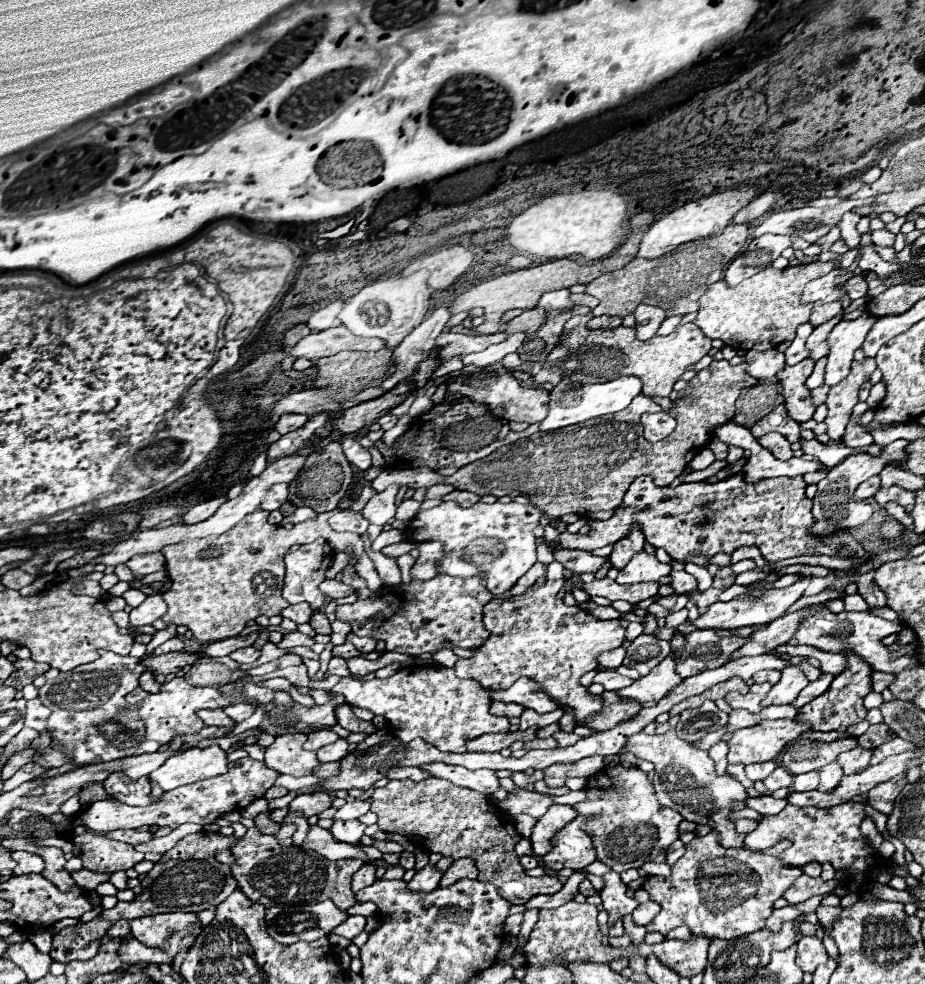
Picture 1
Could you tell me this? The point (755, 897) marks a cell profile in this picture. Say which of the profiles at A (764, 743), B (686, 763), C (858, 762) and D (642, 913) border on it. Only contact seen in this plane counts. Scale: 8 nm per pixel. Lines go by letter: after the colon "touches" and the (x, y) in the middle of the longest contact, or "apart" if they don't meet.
A: apart
B: touches (721, 843)
C: apart
D: touches (657, 913)

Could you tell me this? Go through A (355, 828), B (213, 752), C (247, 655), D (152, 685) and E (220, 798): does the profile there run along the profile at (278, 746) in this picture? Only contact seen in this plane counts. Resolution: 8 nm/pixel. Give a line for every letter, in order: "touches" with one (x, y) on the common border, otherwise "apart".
A: apart
B: apart
C: apart
D: apart
E: touches (271, 768)

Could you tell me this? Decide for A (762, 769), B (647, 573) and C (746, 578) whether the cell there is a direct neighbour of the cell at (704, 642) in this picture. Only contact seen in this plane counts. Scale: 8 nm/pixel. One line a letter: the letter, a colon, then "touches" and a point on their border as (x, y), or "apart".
A: apart
B: apart
C: apart

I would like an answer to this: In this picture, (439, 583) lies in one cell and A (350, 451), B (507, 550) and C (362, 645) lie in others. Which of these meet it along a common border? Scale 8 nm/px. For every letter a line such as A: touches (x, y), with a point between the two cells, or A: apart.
A: apart
B: touches (467, 577)
C: touches (364, 636)

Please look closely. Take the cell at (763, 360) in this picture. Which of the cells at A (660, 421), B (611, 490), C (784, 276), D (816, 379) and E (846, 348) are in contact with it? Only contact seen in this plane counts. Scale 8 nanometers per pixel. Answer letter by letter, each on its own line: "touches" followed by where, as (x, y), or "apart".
A: apart
B: touches (746, 367)
C: touches (759, 349)
D: apart
E: apart

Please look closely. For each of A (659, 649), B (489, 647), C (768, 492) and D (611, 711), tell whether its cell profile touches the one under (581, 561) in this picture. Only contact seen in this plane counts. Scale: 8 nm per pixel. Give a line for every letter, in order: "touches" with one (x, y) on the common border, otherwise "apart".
A: apart
B: touches (561, 564)
C: touches (572, 548)
D: apart

